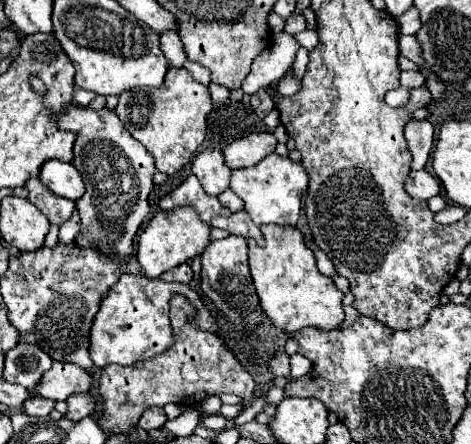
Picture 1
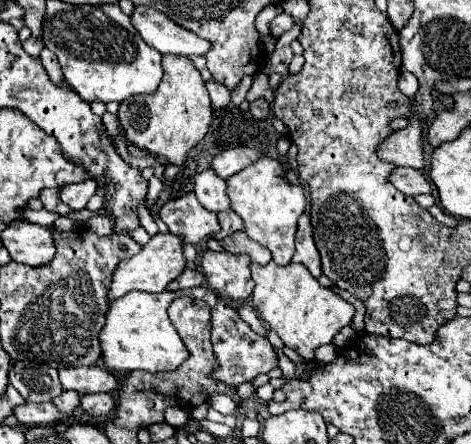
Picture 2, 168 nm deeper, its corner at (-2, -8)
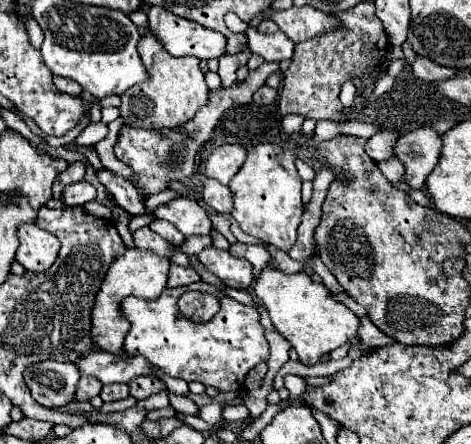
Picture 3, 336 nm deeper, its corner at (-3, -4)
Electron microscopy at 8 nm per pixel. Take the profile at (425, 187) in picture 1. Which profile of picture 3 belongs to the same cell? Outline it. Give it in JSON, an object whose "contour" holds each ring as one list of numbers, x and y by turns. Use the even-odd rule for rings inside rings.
{"contour":[[395,156,385,162,379,162,379,168,389,182,405,182,405,166]]}

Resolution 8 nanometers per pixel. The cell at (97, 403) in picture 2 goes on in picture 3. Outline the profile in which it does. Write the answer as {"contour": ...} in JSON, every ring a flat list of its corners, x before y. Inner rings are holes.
{"contour":[[111,384,111,386,103,386,103,390,101,390,103,402,123,400,127,396,129,396,129,386,127,384]]}

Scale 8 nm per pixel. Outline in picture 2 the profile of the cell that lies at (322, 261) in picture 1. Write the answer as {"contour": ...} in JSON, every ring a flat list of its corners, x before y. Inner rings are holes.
{"contour":[[304,212,300,216,300,220,298,220,296,252,292,256,292,262,304,264,314,278,318,278,322,274,322,270,320,270,320,256,318,256,318,250,316,250,314,240,312,240,312,224,310,224,310,214,308,212]]}

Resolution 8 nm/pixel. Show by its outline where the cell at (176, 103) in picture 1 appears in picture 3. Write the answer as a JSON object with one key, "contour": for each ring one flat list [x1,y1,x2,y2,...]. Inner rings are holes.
{"contour":[[143,34,139,40,139,54,141,60,151,74,147,82,141,82,125,96,121,96,121,118,131,128,145,128,161,132,163,128,177,128,189,120,193,120,195,112,209,102,209,86,205,84,205,76,199,68,199,60,195,56,175,58,171,56,153,34]]}

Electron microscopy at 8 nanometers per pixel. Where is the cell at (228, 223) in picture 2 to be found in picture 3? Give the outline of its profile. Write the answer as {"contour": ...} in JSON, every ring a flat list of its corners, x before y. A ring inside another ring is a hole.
{"contour":[[189,236,189,238,185,238,181,250,185,254,199,254,207,246,211,246,211,236]]}

